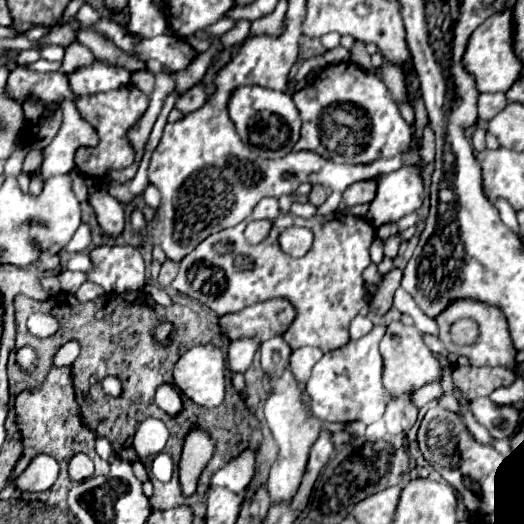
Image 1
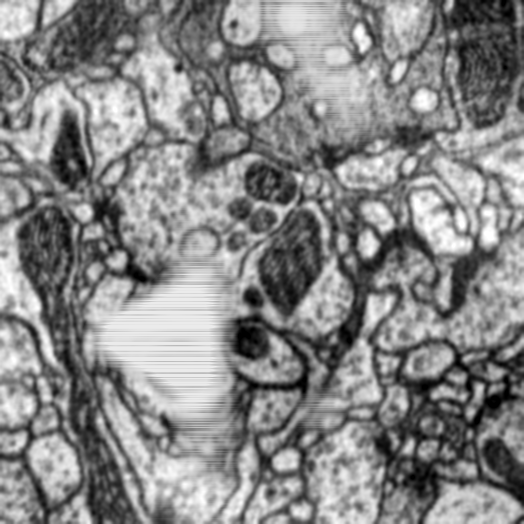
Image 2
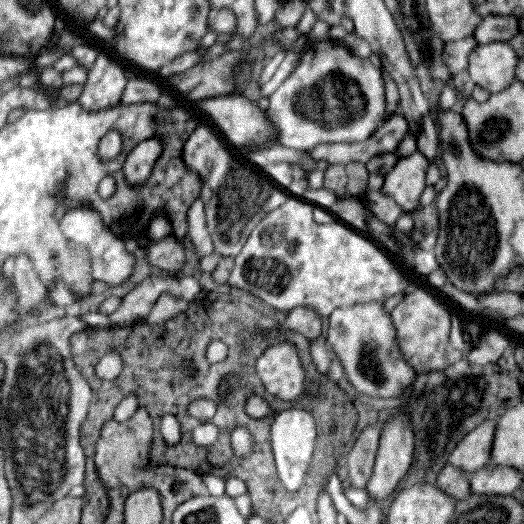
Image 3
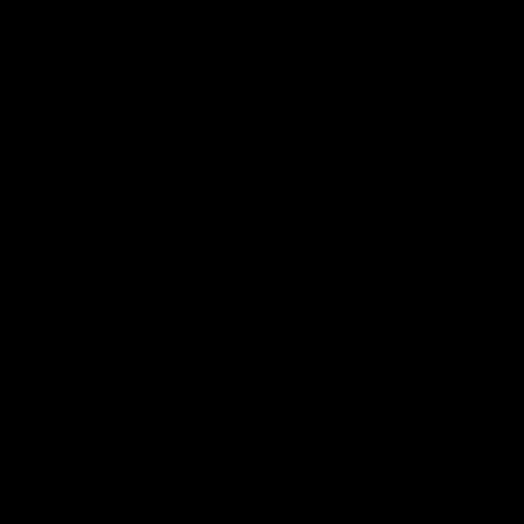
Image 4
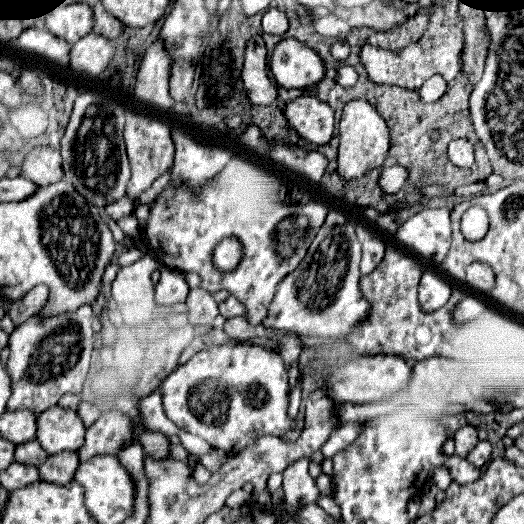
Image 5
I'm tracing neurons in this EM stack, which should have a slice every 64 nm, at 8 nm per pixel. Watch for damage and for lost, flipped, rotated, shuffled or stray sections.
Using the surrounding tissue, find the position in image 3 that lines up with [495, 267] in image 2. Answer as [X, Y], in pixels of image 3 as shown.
[32, 201]

